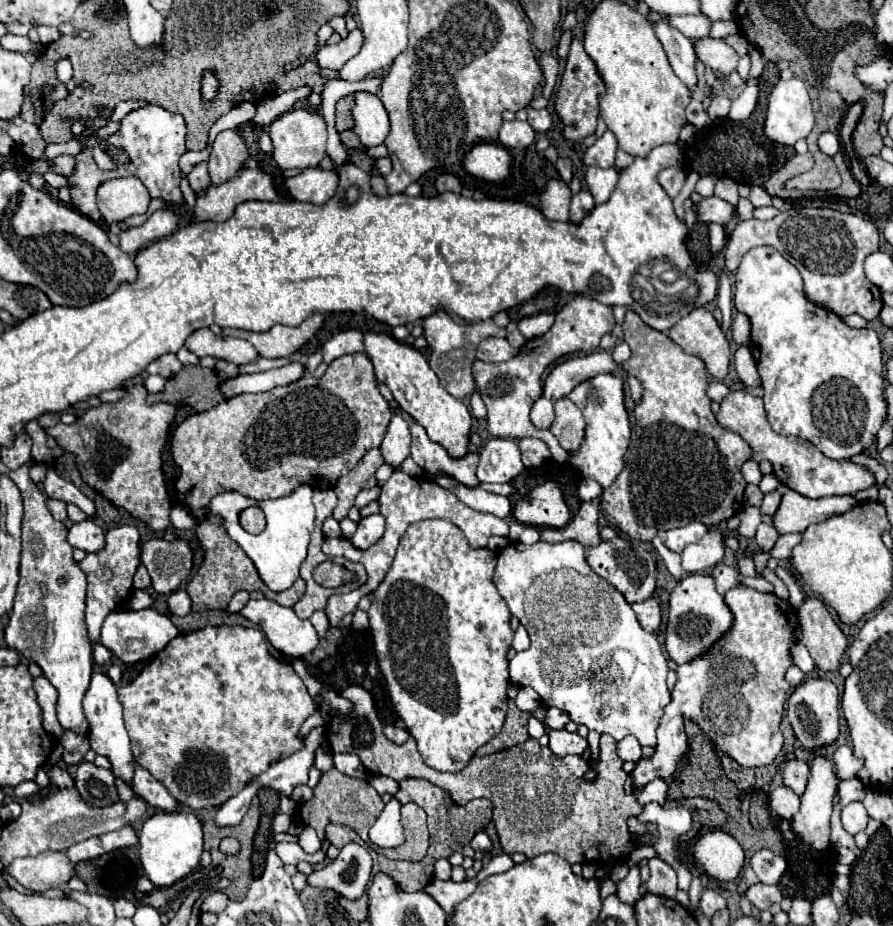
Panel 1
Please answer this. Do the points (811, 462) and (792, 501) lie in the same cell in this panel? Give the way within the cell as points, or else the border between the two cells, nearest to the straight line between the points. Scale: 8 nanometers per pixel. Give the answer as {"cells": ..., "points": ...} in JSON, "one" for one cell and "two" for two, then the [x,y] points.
{"cells":"two","points":[[790,488],[793,491],[797,491],[797,493],[801,493],[801,495],[805,495],[805,497],[813,499],[828,496],[855,496]]}

